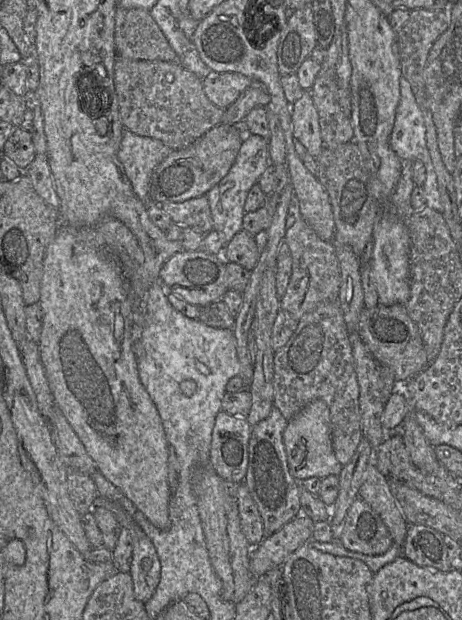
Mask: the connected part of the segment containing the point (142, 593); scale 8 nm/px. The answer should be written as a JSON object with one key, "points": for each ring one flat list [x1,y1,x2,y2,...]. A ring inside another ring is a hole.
{"points":[[98,495,93,507,106,508,121,527,130,530,133,551,129,573,133,580,135,598,145,604,153,596,161,576,161,564,152,541,119,503]]}

